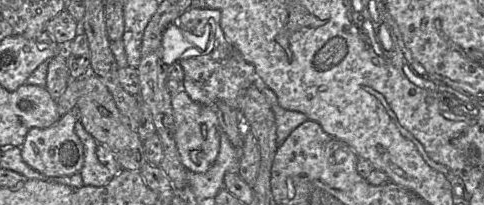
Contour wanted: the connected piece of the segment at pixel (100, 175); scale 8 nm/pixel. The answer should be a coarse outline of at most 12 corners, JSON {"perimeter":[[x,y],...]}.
{"perimeter":[[80,118],[74,130],[84,149],[83,184],[97,187],[113,176],[96,155],[98,142]]}

